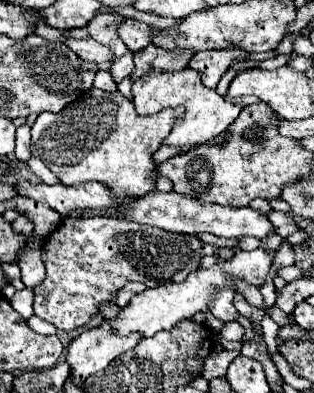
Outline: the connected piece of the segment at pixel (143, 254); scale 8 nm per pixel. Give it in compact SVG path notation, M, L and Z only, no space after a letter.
M87 218L83 222L63 222L63 226L51 234L43 262L47 268L47 276L41 286L35 288L35 314L43 318L45 322L57 326L59 330L77 330L89 324L91 320L97 320L99 316L99 302L111 302L111 294L119 288L123 288L127 282L141 282L145 286L161 286L163 282L175 282L183 280L187 274L197 270L197 264L201 260L201 246L203 242L197 236L187 234L175 234L165 232L153 226L137 224L137 222L125 222L115 218Z

